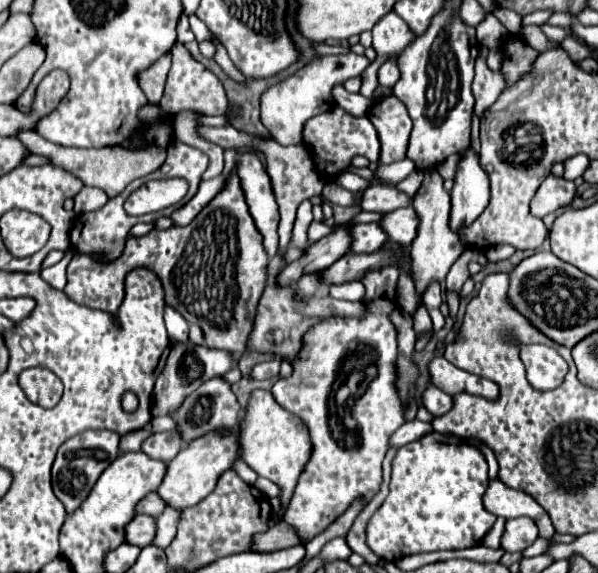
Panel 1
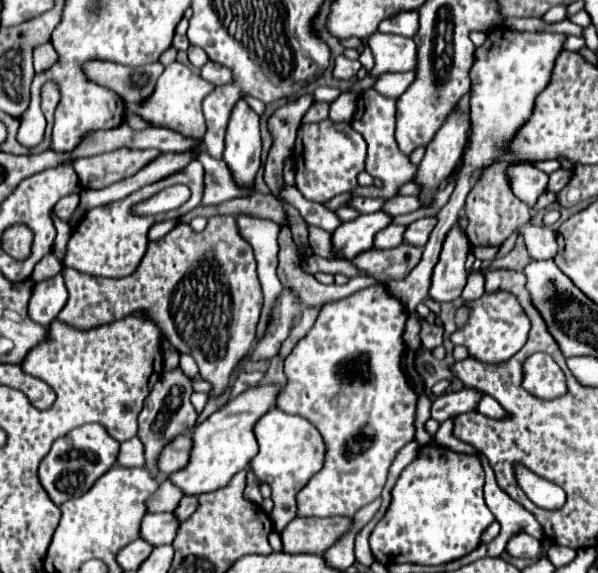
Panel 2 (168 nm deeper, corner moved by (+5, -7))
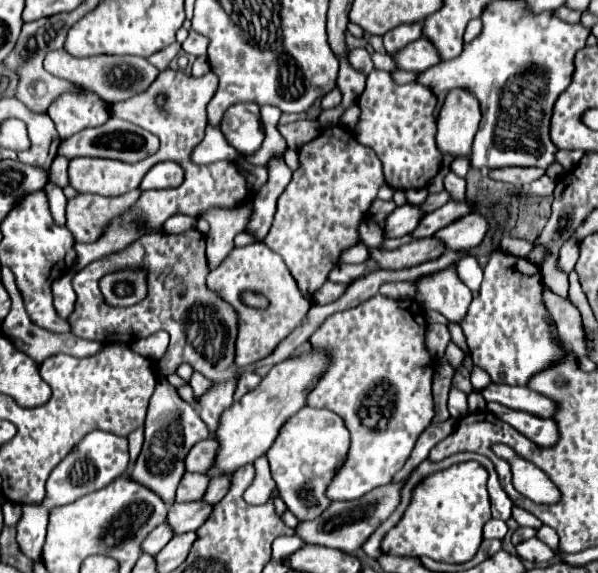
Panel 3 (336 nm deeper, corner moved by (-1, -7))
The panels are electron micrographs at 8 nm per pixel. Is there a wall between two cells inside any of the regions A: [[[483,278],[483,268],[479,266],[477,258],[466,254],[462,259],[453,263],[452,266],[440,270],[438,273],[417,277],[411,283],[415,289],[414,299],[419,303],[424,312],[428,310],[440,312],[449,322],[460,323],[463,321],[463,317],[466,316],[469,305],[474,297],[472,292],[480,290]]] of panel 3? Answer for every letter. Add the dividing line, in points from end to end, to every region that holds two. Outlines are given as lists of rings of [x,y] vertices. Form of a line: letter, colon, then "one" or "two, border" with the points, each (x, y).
A: two, border (456, 263), (455, 272), (472, 291)

